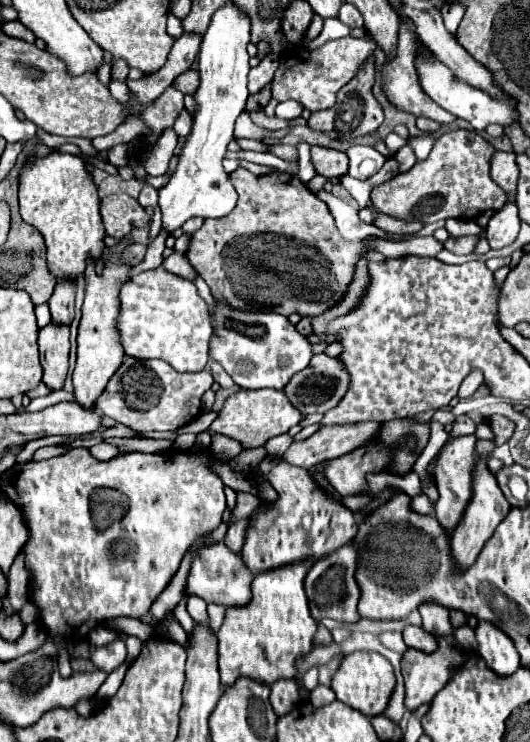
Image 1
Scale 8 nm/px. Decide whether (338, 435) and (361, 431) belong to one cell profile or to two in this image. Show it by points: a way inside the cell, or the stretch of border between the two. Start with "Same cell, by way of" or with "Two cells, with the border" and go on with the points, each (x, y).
Same cell, by way of (349, 431)

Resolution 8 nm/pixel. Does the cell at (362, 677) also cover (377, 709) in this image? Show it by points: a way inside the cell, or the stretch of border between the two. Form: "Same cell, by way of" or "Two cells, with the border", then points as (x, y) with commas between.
Same cell, by way of (365, 707), (372, 712)

